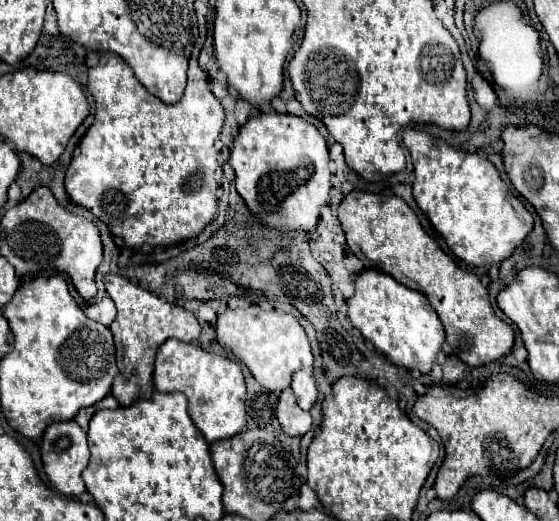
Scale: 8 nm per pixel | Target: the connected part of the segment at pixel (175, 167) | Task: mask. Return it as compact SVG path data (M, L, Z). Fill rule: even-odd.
M193 48L193 54L191 54L191 60L189 60L189 72L187 72L187 88L185 88L185 96L167 106L163 104L159 98L155 98L153 94L147 92L147 88L133 76L131 68L117 56L117 54L101 54L101 60L95 68L89 68L89 82L87 82L87 88L91 92L91 96L95 98L97 102L97 110L95 110L95 120L91 124L91 128L87 130L87 134L83 136L81 144L79 144L79 154L71 160L69 168L67 168L67 174L65 174L65 190L69 194L69 198L87 208L89 212L93 212L93 216L97 216L101 222L107 224L107 228L111 230L113 236L119 236L123 238L125 246L127 248L133 248L133 246L141 246L141 244L151 244L151 246L171 246L171 244L177 244L177 242L185 242L185 240L193 240L197 238L205 226L211 224L211 220L215 218L217 214L217 196L215 196L215 190L217 190L217 184L215 184L215 170L217 170L217 148L215 148L215 140L219 138L221 134L221 126L223 126L223 106L219 104L219 100L211 94L209 90L209 82L207 82L207 74L199 68L197 64L197 56L199 56L199 50L201 48Z

